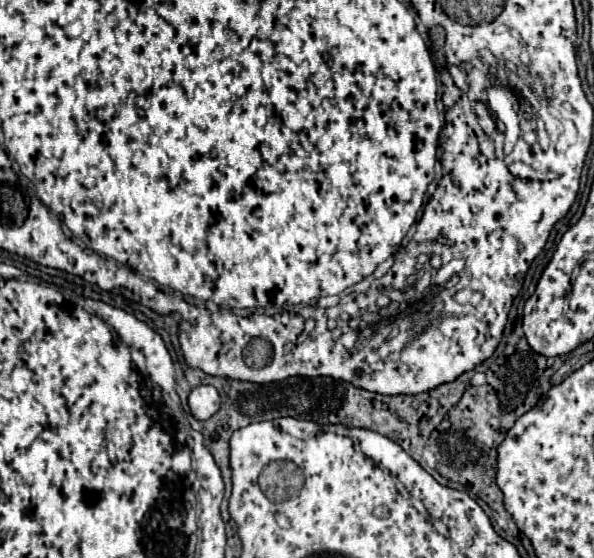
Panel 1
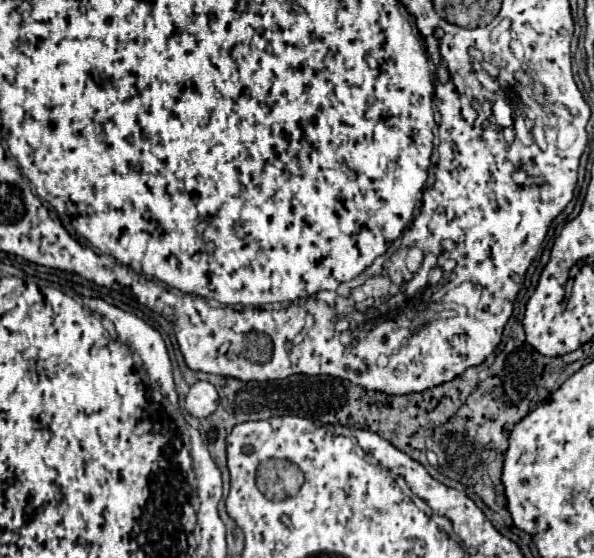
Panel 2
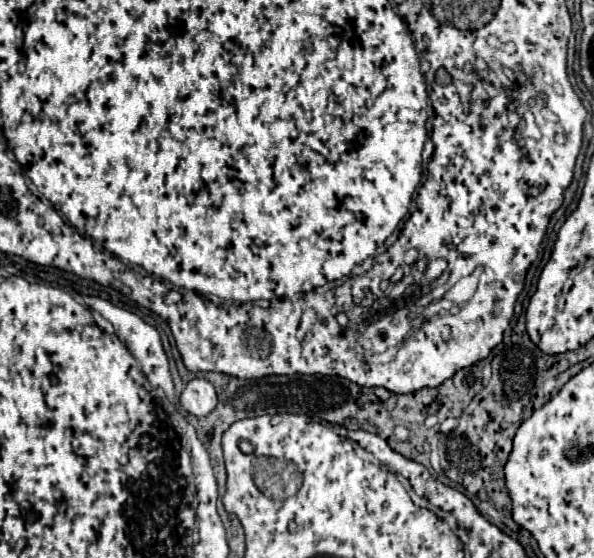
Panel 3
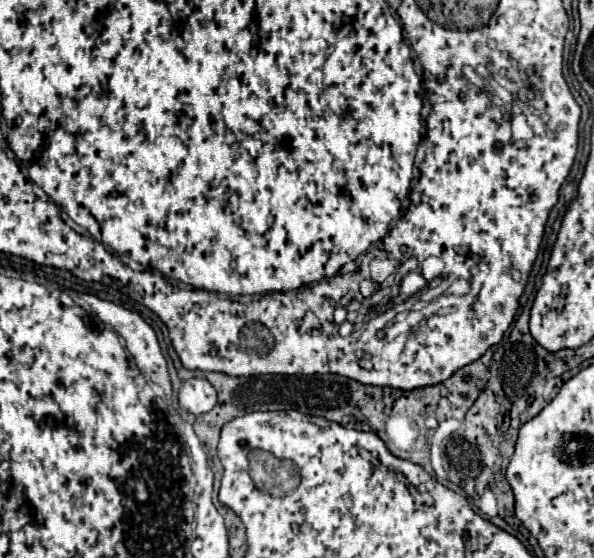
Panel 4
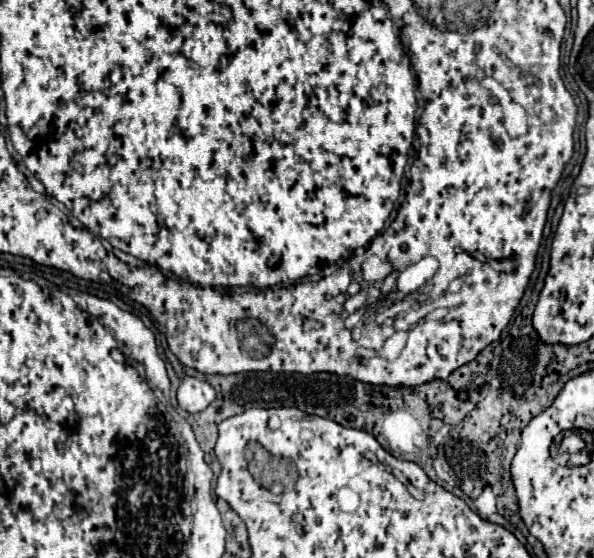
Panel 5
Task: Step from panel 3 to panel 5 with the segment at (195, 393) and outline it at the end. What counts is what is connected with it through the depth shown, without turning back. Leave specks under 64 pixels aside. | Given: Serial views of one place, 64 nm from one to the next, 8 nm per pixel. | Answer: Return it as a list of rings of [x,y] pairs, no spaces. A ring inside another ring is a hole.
[[[184,378],[178,388],[178,404],[192,414],[206,410],[214,402],[214,398],[214,388],[200,378]]]

